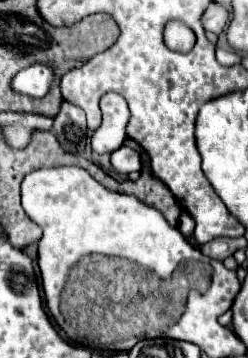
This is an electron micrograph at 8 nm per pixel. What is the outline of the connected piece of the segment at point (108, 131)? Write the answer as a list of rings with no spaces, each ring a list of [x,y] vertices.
[[[106,94],[100,100],[100,110],[102,110],[102,124],[92,134],[90,142],[94,142],[94,152],[110,154],[116,148],[120,148],[128,138],[126,124],[130,120],[130,110],[126,100],[120,98],[120,94]]]

